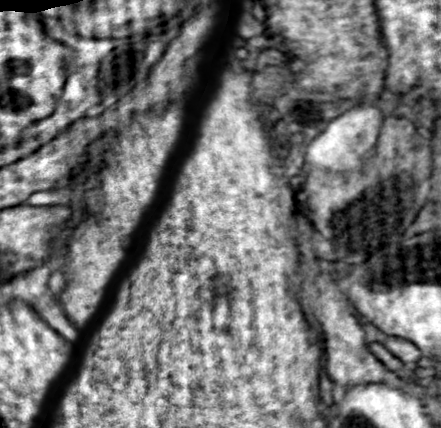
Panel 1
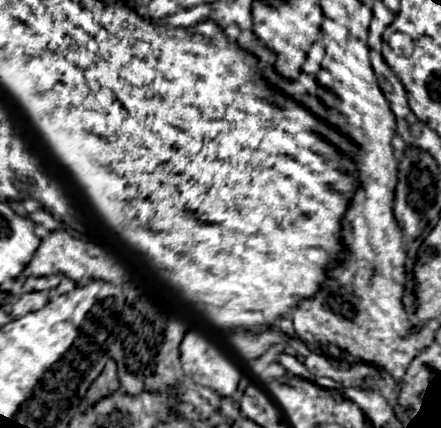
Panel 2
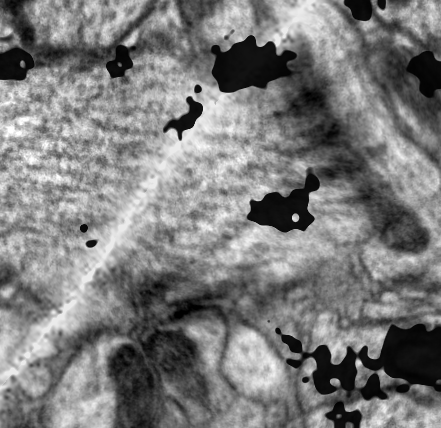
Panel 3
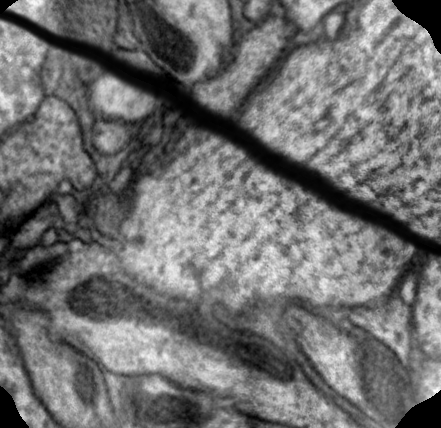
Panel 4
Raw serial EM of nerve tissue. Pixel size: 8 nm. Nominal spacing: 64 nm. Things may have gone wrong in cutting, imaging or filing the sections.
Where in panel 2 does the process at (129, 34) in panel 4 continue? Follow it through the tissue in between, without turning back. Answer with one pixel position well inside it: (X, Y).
(106, 384)

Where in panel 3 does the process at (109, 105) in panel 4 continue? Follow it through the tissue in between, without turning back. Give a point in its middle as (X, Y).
(252, 368)

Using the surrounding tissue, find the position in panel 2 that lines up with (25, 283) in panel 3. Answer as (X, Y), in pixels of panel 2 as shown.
(50, 202)

